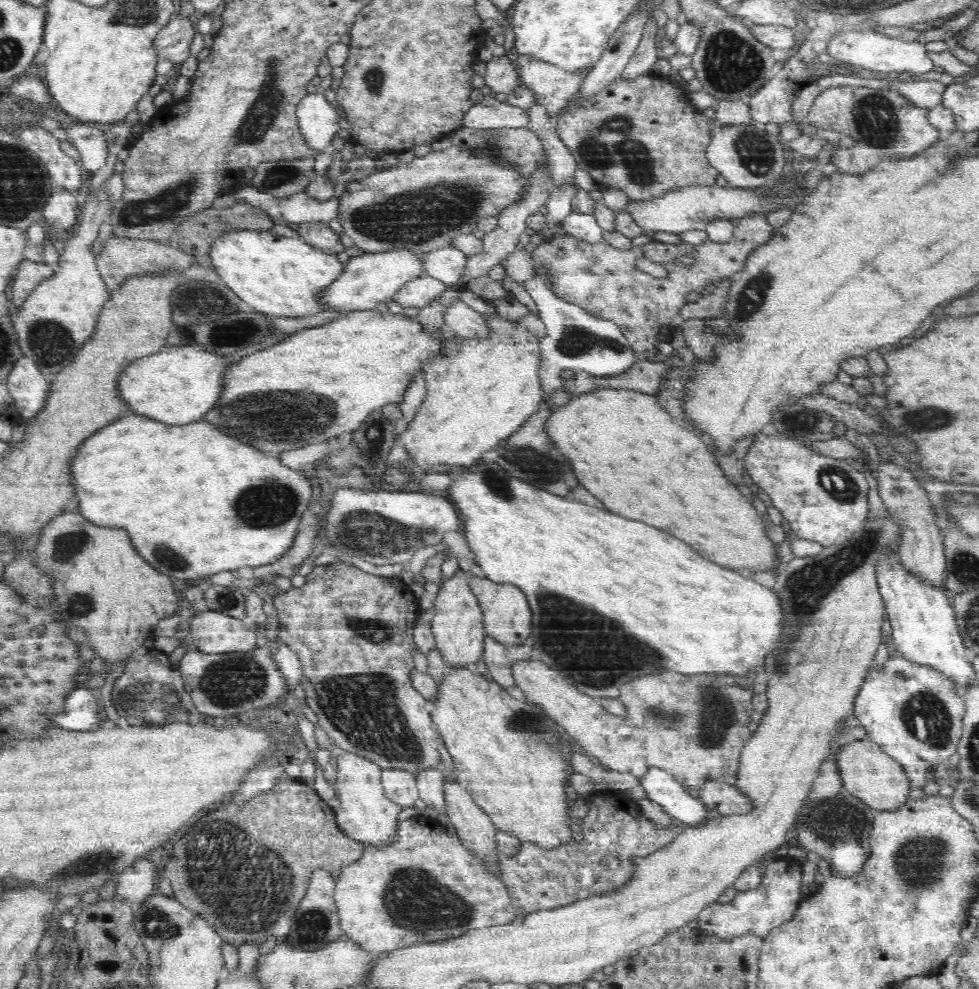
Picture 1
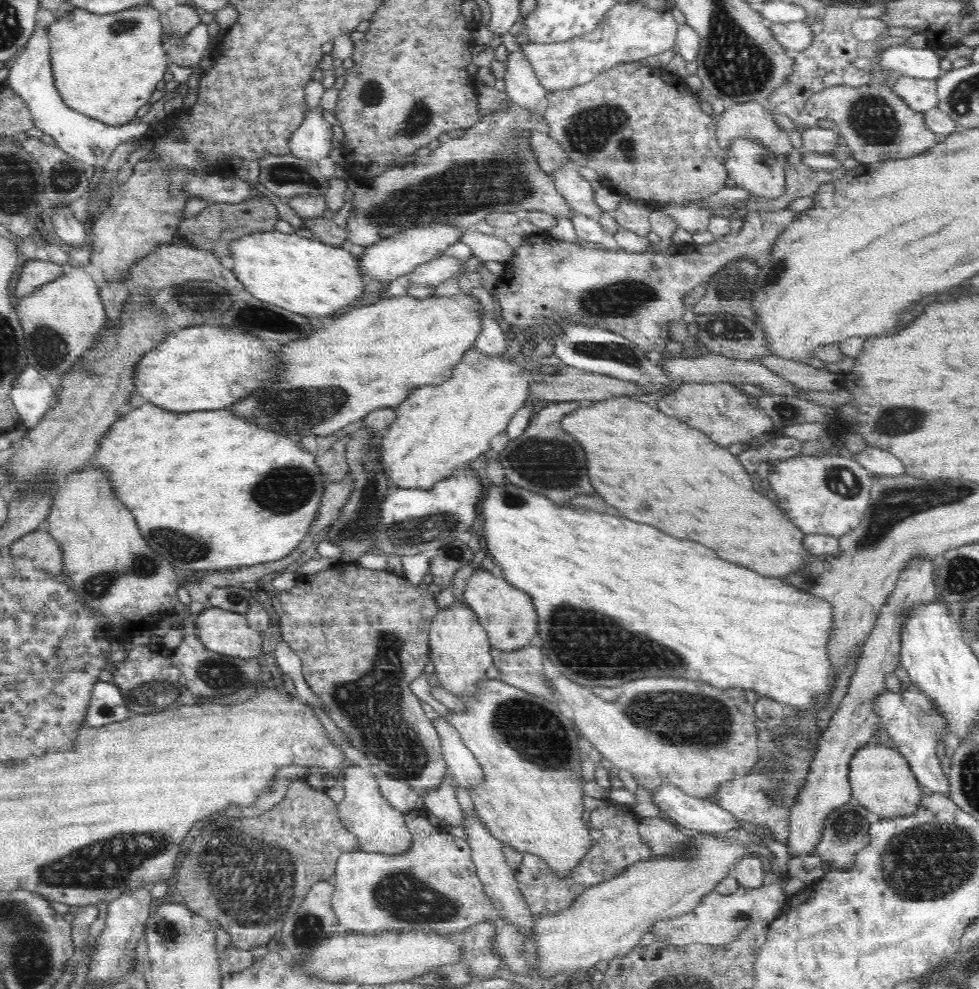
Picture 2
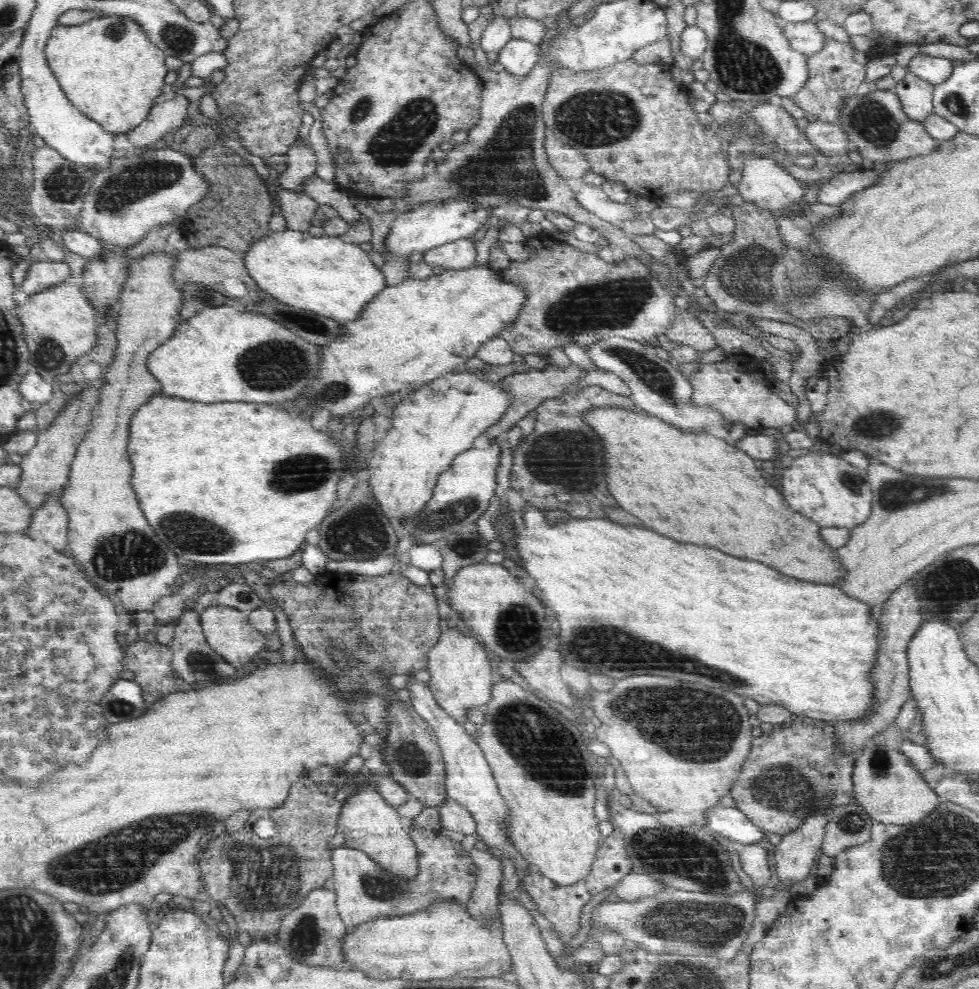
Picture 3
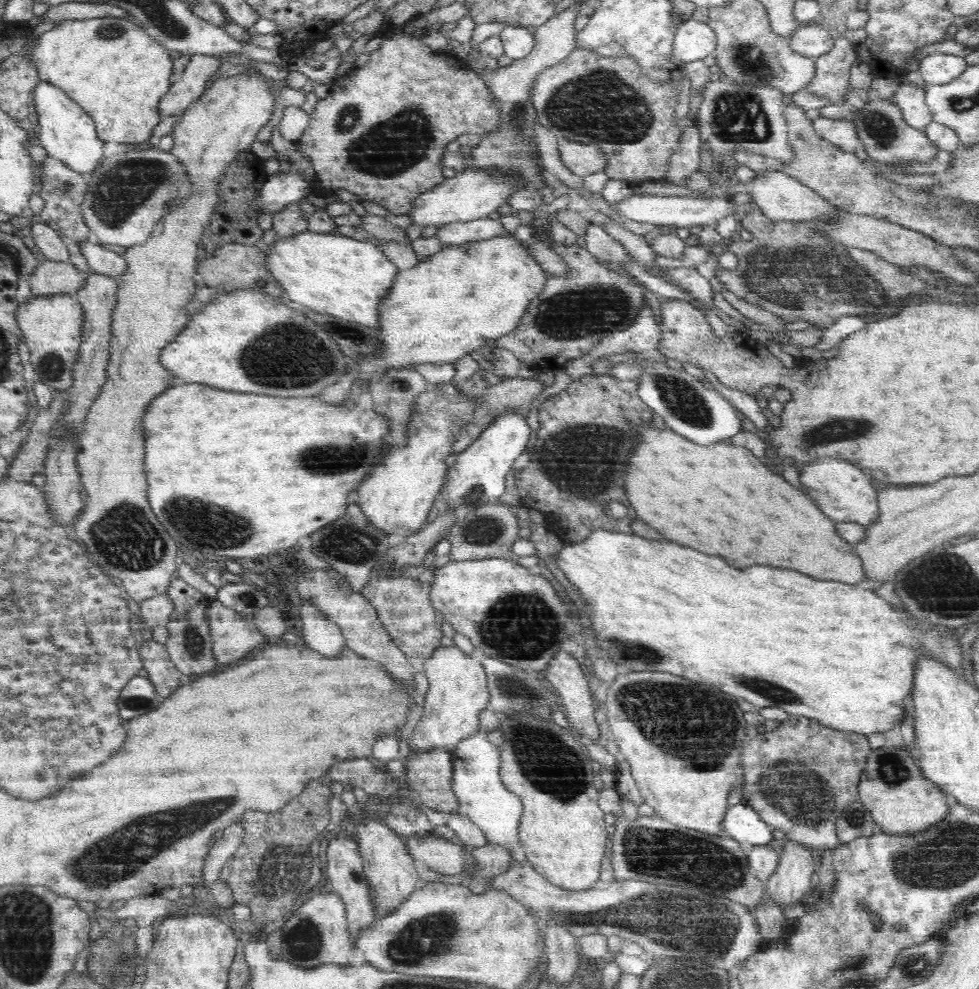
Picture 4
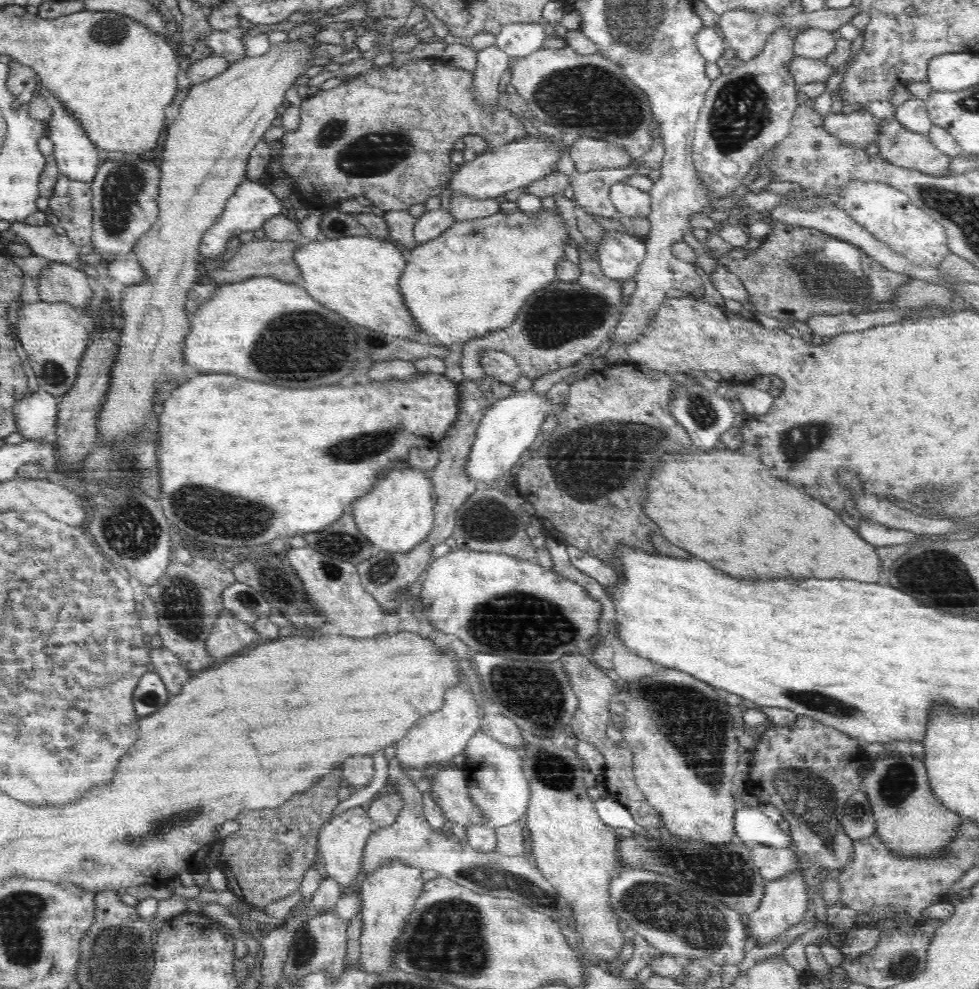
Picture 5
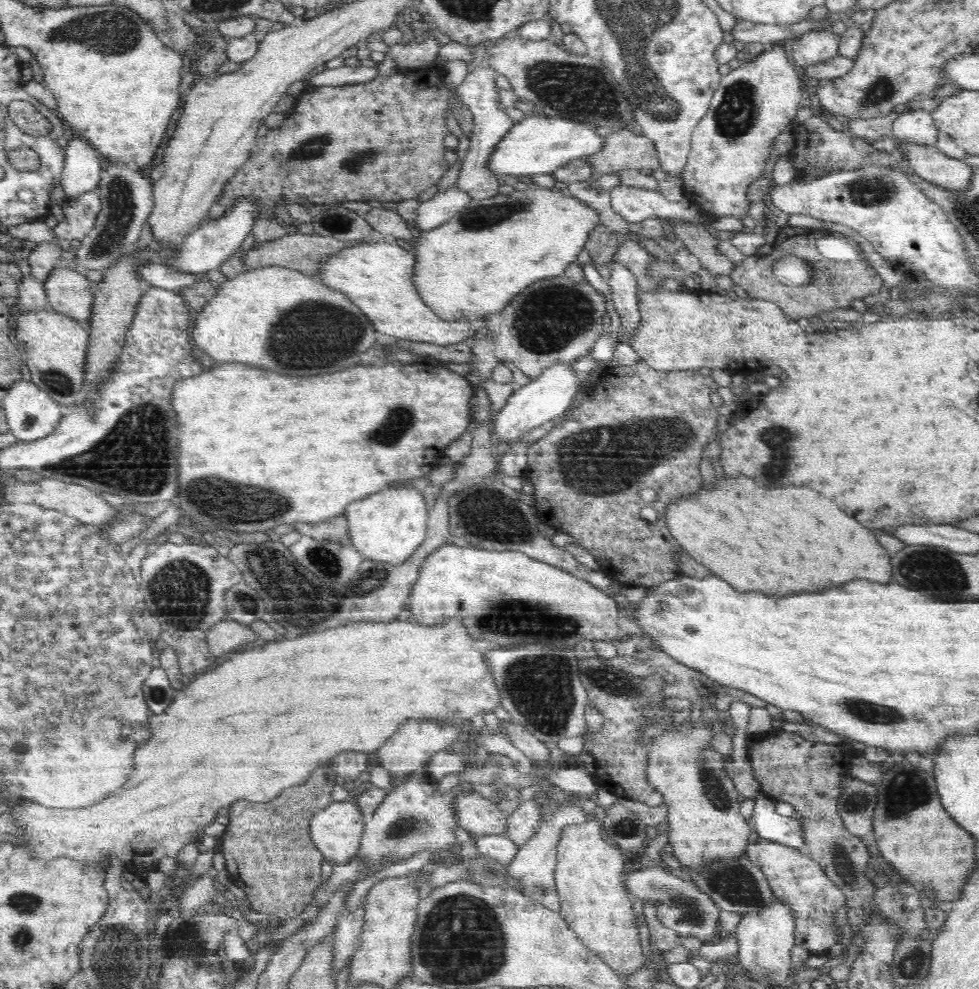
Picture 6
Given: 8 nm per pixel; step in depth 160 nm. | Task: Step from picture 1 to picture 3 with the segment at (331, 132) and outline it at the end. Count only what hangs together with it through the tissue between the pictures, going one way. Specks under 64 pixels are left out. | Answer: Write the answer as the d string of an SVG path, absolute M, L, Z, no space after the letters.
M297 141L287 150L288 166L276 178L276 184L290 191L300 192L302 183L316 172L318 160L309 141Z

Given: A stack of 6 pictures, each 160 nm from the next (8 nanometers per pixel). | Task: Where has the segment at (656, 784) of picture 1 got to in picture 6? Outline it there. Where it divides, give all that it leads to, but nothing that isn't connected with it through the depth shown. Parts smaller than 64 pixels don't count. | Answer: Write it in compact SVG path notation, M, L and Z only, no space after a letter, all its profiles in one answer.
M760 794L754 814L749 818L760 839L776 842L794 849L804 849L804 831L800 820L776 813L776 802Z

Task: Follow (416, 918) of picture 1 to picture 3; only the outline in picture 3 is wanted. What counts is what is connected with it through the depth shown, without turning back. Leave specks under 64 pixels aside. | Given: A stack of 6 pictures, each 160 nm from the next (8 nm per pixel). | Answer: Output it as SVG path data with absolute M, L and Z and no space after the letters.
M416 827L409 833L417 849L419 864L418 874L410 880L384 871L361 850L346 846L330 849L334 890L337 894L336 909L348 928L383 917L412 914L412 910L424 910L424 906L440 899L452 900L452 903L464 904L464 907L469 904L470 894L478 880L478 871L469 852L464 851L460 843L446 838L442 831Z

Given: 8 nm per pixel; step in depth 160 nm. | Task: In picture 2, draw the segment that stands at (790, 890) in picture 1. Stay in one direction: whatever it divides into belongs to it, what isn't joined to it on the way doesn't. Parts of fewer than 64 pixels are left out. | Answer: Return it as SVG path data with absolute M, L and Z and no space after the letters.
M782 877L758 888L740 887L736 892L726 896L714 890L710 894L704 894L705 898L692 911L677 918L666 918L661 919L660 922L654 922L649 927L649 931L654 934L656 941L664 941L664 944L680 948L696 943L711 947L728 946L750 923L758 922L758 920L771 922L782 915L788 898L784 893L786 881L787 878Z

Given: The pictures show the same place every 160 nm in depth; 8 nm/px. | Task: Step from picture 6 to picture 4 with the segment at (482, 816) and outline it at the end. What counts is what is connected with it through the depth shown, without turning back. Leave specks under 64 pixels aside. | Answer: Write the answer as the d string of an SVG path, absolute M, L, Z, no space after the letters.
M444 749L412 752L405 759L406 784L413 795L420 795L426 807L445 815L460 808L458 798L452 793L452 755Z

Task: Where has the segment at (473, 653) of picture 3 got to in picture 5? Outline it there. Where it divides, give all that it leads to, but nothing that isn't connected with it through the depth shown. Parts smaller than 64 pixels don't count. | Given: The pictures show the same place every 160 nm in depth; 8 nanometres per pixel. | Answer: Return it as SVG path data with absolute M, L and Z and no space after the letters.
M464 675L460 684L451 686L447 690L440 710L419 718L406 732L404 738L394 744L396 760L400 762L402 768L410 769L425 768L433 762L437 765L445 761L452 762L454 756L464 752L472 736L480 731L481 718L478 717L478 709L472 686Z

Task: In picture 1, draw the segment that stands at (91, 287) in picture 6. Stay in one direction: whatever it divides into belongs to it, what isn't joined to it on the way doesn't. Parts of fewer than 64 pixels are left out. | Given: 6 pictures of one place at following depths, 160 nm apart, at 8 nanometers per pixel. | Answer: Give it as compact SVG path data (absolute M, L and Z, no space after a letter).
M30 254L17 266L17 271L12 281L12 303L17 307L28 299L28 296L49 276L55 269L46 263L40 263Z

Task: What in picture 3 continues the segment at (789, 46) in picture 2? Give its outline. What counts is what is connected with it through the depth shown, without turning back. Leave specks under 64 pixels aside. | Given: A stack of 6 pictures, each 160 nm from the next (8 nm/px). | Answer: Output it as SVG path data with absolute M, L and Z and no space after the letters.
M812 21L787 23L783 31L792 49L804 55L819 53L827 39Z

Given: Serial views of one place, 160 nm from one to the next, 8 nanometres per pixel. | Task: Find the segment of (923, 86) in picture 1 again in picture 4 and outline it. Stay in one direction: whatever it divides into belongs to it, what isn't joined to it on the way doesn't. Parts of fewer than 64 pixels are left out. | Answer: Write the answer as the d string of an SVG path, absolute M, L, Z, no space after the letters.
M901 84L891 99L900 108L904 121L920 130L933 121L925 101L925 94L925 88L916 84Z

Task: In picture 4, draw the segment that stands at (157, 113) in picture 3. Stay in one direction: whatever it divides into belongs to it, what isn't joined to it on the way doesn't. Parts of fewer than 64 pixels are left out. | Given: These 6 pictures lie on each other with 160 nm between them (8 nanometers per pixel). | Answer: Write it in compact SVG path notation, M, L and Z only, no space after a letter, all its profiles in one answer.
M191 55L183 73L173 81L169 92L159 102L161 116L184 114L184 110L204 93L206 82L220 68L215 55Z

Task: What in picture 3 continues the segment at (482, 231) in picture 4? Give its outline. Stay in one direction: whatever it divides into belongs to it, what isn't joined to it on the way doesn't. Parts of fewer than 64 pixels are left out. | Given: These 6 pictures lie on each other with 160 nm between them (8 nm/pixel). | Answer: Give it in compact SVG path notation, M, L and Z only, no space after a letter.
M471 236L458 238L454 242L430 248L423 254L423 261L432 269L438 266L444 270L464 270L475 261L477 244L471 240Z

